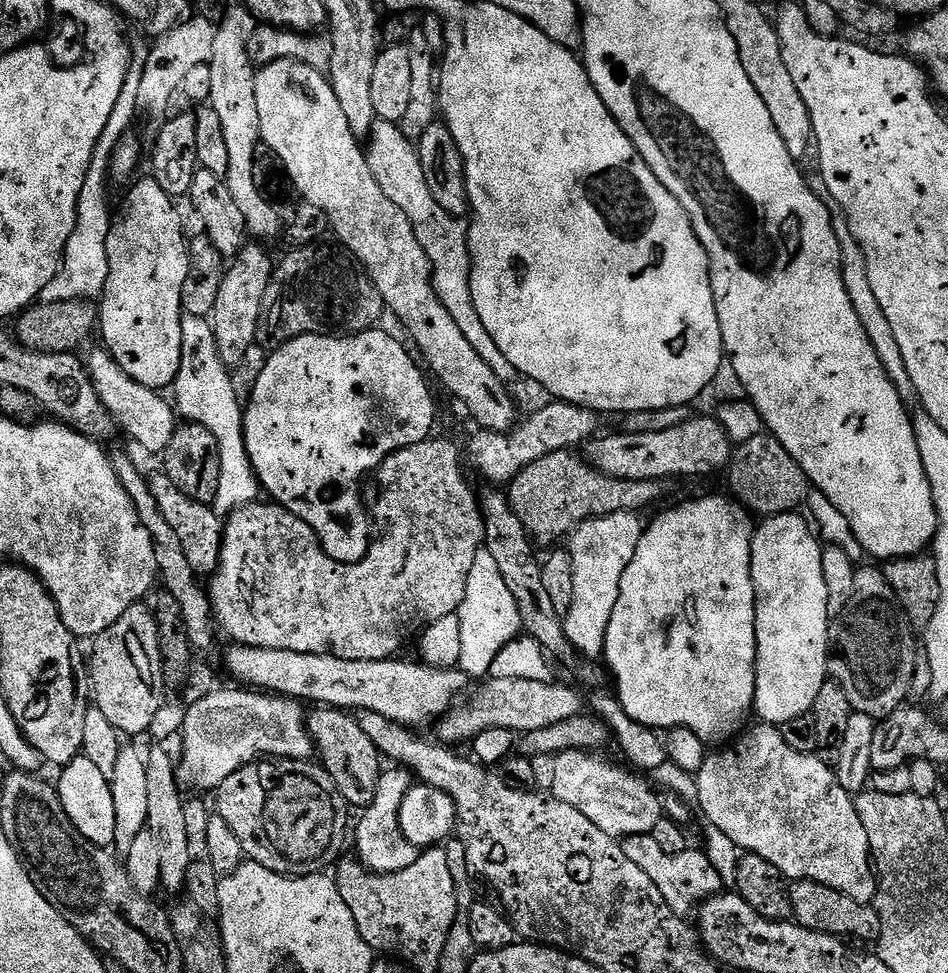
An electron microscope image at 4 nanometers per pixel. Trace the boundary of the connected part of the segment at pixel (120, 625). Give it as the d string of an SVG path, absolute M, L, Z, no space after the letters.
M137 606L126 610L126 614L122 614L122 618L118 618L118 622L114 622L114 626L110 626L101 636L95 637L94 643L96 644L92 648L92 692L96 695L94 700L94 707L98 710L102 710L102 714L106 714L106 719L109 720L110 726L114 726L116 731L128 736L140 736L149 731L151 723L154 719L154 714L157 714L158 708L162 706L166 699L166 689L163 680L163 662L162 654L159 653L159 636L158 626L156 625L156 617L153 615L153 609L146 606Z

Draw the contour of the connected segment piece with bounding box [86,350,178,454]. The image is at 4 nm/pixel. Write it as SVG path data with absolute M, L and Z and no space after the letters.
M99 350L86 360L88 375L92 378L92 385L98 390L100 401L116 421L119 431L125 432L134 443L148 452L163 454L170 446L178 427L178 416L173 405L163 400L161 393L155 388L147 388L134 382L118 366L114 357L107 351Z

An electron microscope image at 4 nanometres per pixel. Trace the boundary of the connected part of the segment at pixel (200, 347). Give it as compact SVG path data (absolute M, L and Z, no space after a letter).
M182 315L182 362L174 385L174 408L185 421L206 426L206 430L218 438L220 477L214 507L221 514L231 514L237 508L246 507L262 492L244 441L242 400L236 397L236 388L232 385L232 376L228 372L231 372L229 365L224 364L218 354L211 319Z

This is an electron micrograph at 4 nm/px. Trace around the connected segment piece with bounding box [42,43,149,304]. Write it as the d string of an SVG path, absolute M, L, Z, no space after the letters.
M133 43L130 48L130 63L126 82L122 86L122 94L118 94L118 103L114 106L114 114L110 114L110 122L106 122L106 130L102 130L102 138L96 143L92 161L82 186L82 194L76 211L76 225L66 242L64 261L60 263L60 272L45 286L42 300L45 304L57 304L67 300L87 300L99 297L106 286L108 277L108 255L106 254L106 238L112 229L114 216L108 213L108 188L110 189L110 165L112 154L120 145L120 139L129 135L132 119L138 116L136 99L138 86L141 85L143 67L149 52L149 45Z

